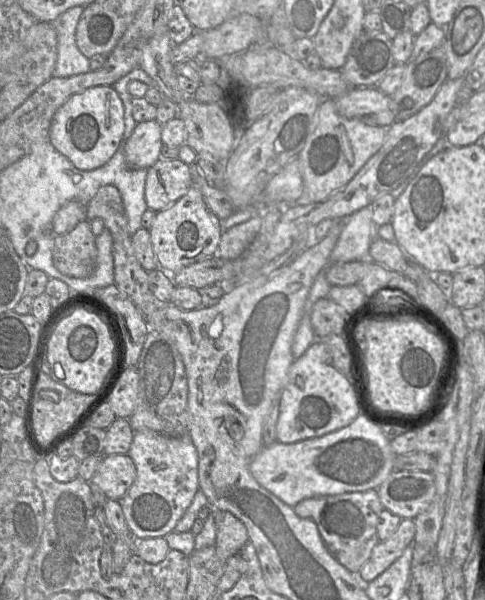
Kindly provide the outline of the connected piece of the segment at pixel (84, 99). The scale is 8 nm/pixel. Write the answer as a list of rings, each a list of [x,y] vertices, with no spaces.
[[[94,86],[71,96],[56,112],[49,134],[53,147],[79,170],[106,164],[117,151],[124,133],[124,106],[113,86]]]

